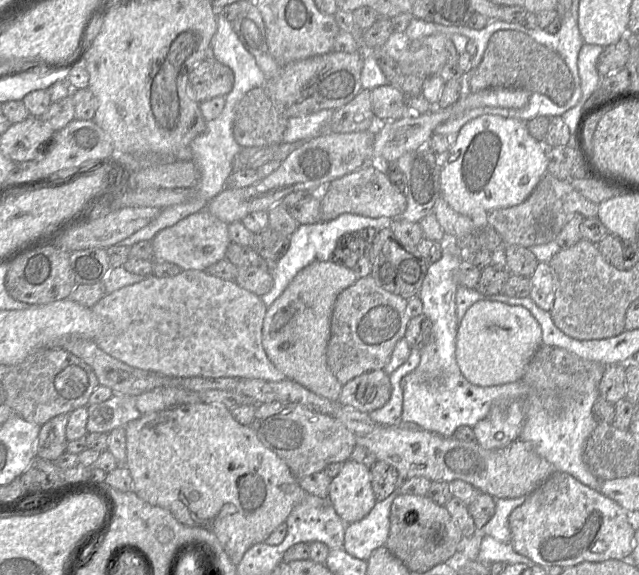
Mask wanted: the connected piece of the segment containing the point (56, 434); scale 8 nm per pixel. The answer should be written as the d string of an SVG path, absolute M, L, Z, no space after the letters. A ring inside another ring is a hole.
M60 414L40 426L36 440L36 457L54 461L66 452L66 425L69 414Z

